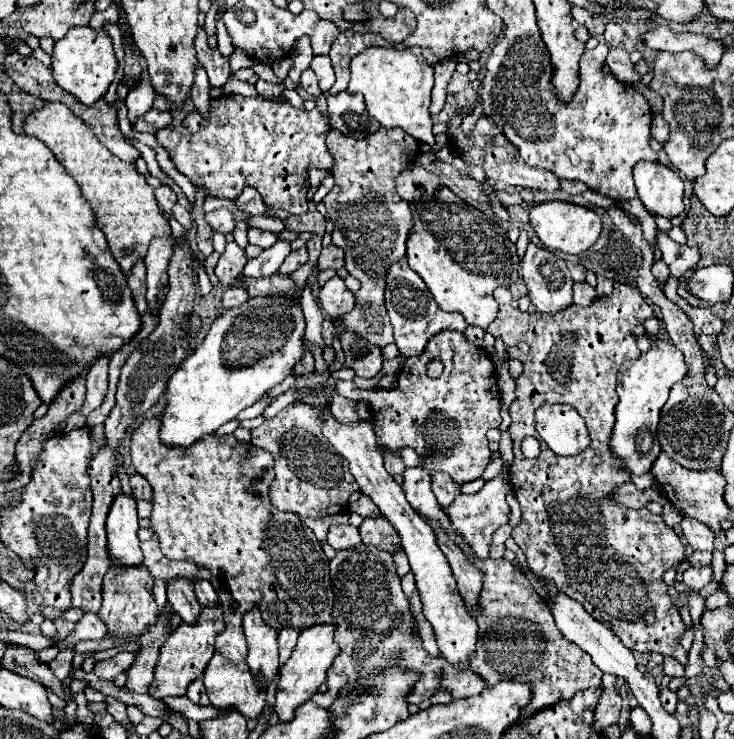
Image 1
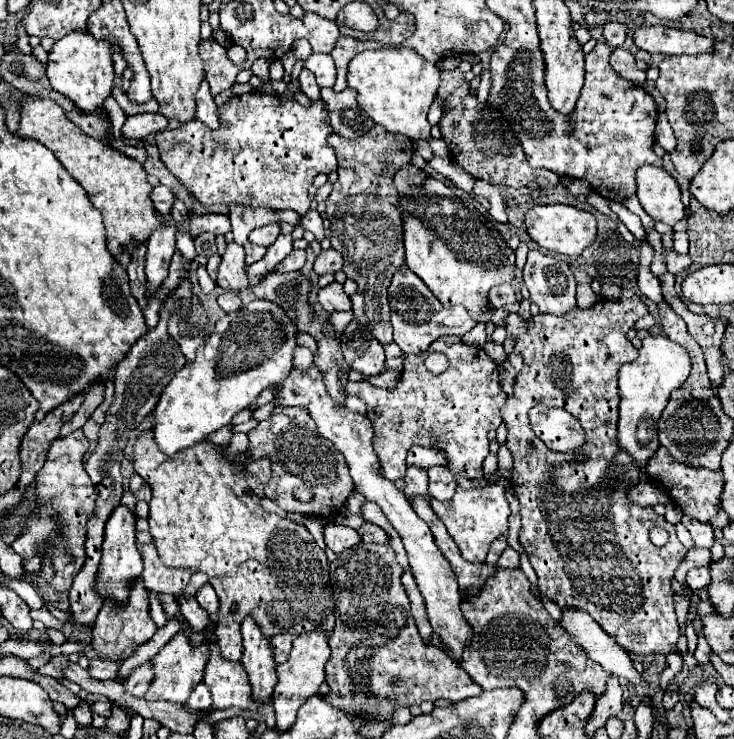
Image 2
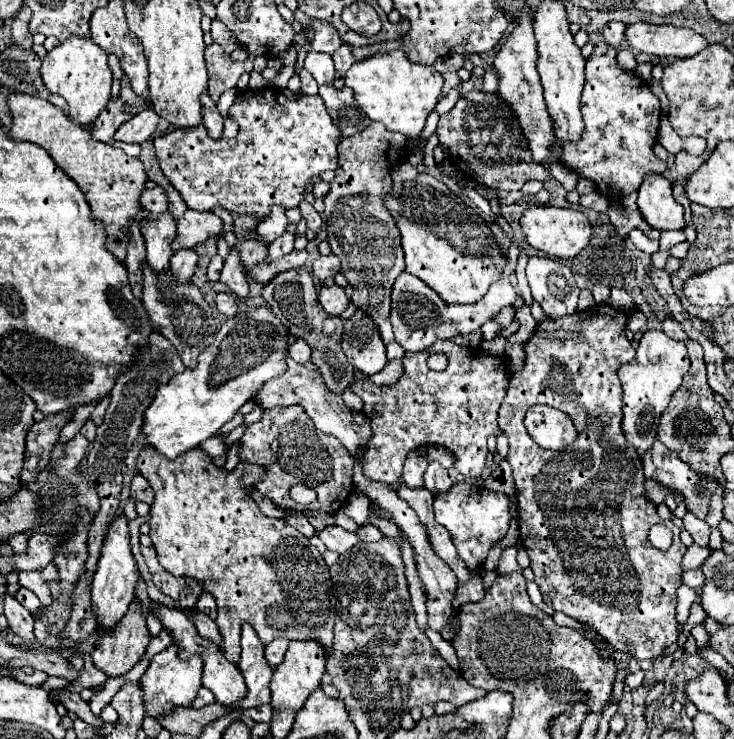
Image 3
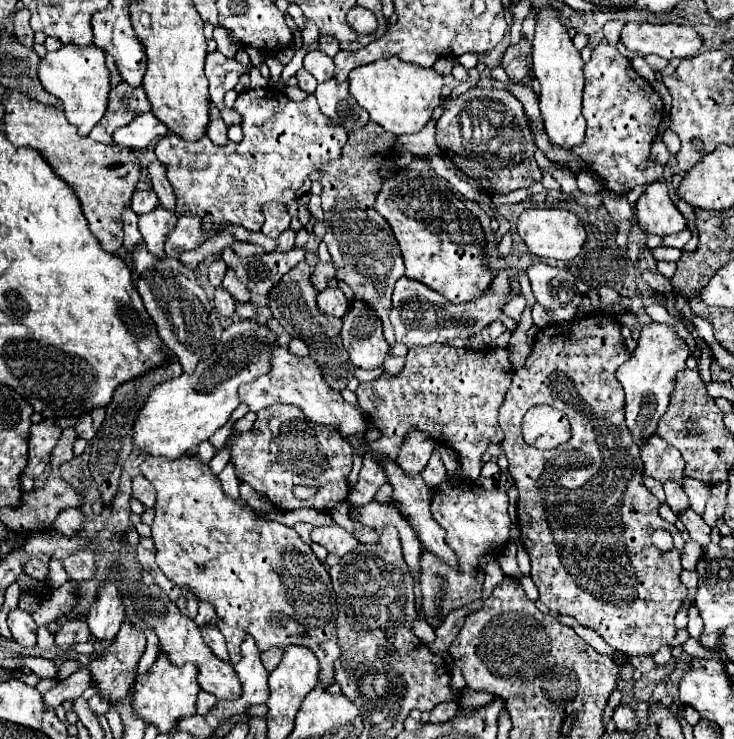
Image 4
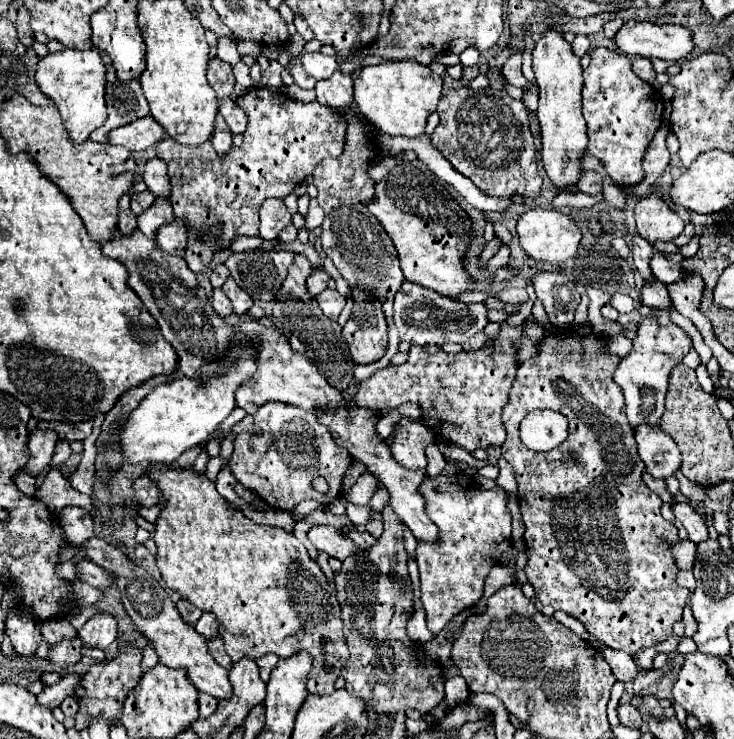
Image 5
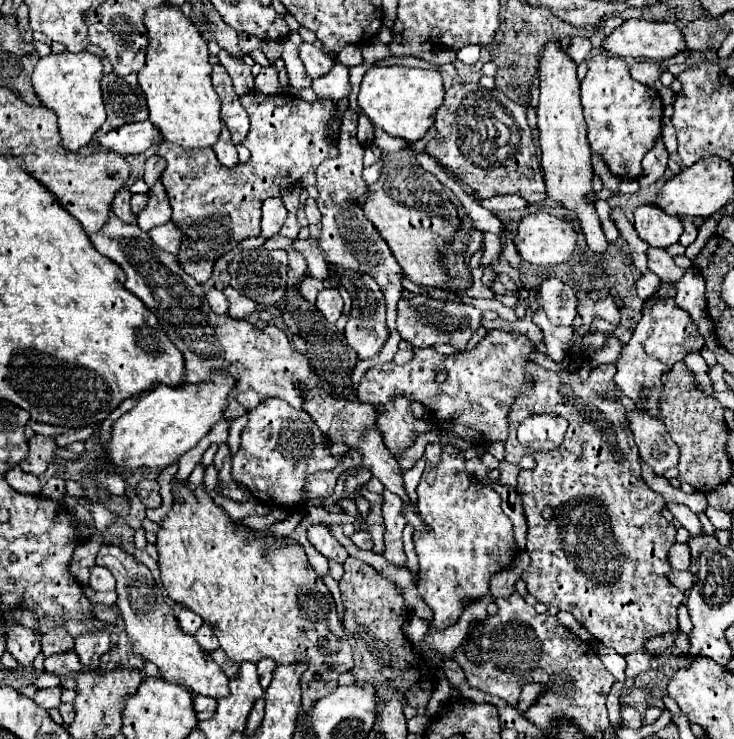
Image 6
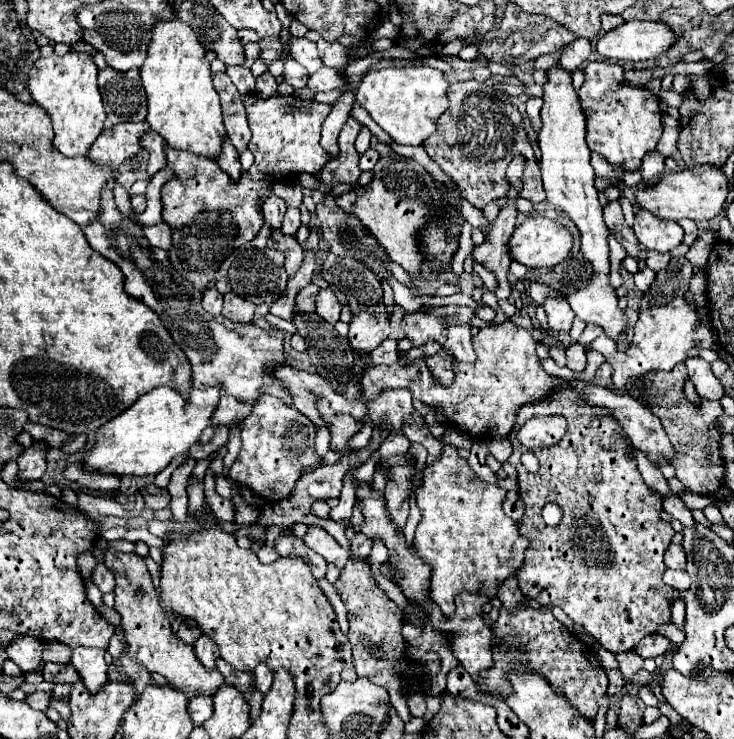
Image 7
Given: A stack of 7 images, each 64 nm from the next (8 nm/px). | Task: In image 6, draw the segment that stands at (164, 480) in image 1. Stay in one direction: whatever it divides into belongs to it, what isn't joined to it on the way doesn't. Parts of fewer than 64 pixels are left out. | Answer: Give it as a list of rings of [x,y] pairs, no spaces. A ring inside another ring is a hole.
[[[172,482],[172,486],[176,496],[174,506],[168,512],[168,516],[160,522],[158,544],[156,544],[160,554],[158,562],[160,578],[164,590],[168,592],[168,598],[196,612],[206,624],[214,626],[216,628],[214,634],[220,640],[220,648],[236,664],[242,662],[256,664],[262,658],[272,658],[276,664],[298,664],[298,662],[308,664],[308,670],[300,678],[302,680],[300,716],[308,714],[312,710],[312,704],[316,704],[314,700],[320,700],[322,696],[334,692],[334,688],[338,686],[338,676],[346,670],[352,670],[354,664],[348,636],[344,634],[340,622],[344,608],[338,582],[329,573],[324,576],[322,582],[322,578],[318,578],[312,566],[308,564],[304,548],[300,548],[298,544],[284,544],[282,538],[270,538],[270,536],[264,536],[264,540],[258,542],[254,538],[254,530],[236,528],[234,520],[228,518],[224,510],[214,504],[214,500],[206,494],[204,488],[198,488],[196,494],[192,494],[188,482],[186,484]]]

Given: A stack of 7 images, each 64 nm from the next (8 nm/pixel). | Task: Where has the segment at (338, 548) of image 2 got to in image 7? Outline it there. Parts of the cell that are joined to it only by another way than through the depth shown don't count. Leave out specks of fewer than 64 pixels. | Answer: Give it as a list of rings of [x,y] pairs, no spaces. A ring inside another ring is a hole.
[[[310,526],[302,540],[308,548],[312,548],[316,554],[320,554],[328,564],[334,564],[340,570],[346,566],[348,552],[324,528]]]

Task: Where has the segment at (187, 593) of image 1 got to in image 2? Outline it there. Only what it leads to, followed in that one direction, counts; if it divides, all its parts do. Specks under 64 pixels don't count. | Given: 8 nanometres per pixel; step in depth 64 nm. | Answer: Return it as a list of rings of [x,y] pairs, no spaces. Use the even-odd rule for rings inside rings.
[[[178,596],[178,602],[180,602],[180,614],[182,614],[184,620],[192,626],[194,632],[202,634],[202,632],[208,628],[208,624],[212,624],[208,612],[204,612],[204,610],[198,606],[196,598],[182,598],[182,596]]]

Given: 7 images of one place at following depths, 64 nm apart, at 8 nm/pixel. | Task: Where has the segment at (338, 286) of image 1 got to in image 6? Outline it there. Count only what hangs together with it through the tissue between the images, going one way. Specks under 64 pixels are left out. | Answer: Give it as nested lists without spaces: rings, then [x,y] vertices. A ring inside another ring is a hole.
[[[326,288],[316,298],[316,308],[324,314],[328,322],[336,322],[342,314],[342,296],[334,288]]]

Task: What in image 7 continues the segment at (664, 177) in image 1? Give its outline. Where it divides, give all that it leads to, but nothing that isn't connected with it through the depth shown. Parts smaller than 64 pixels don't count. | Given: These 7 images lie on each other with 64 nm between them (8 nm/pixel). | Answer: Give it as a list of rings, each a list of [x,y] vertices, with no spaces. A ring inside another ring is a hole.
[[[646,210],[636,212],[634,234],[642,246],[658,252],[670,252],[684,240],[684,230],[676,222],[662,222]]]

